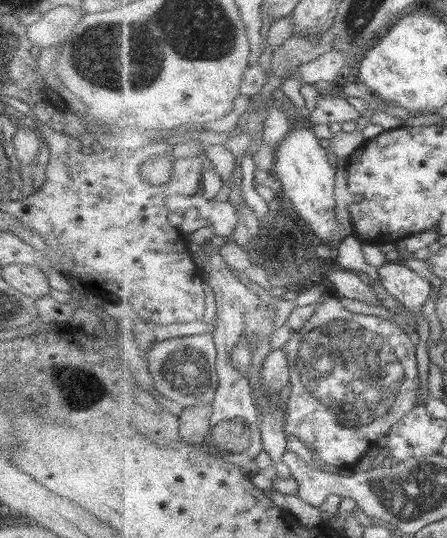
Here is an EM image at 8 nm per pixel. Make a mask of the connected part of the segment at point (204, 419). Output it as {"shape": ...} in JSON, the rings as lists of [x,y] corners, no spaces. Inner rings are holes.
{"shape":[[[205,402],[182,408],[177,418],[180,439],[190,444],[205,444],[211,431],[212,416],[212,404]]]}

